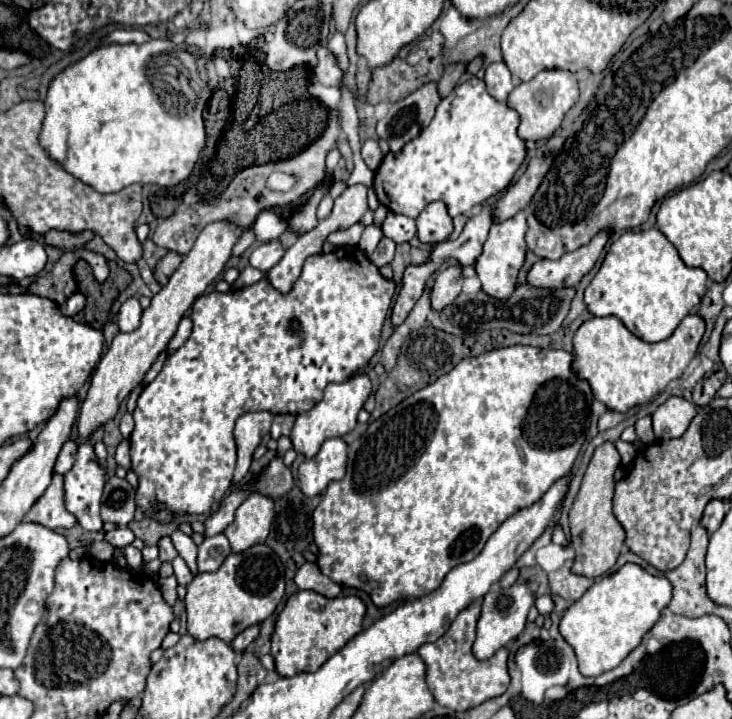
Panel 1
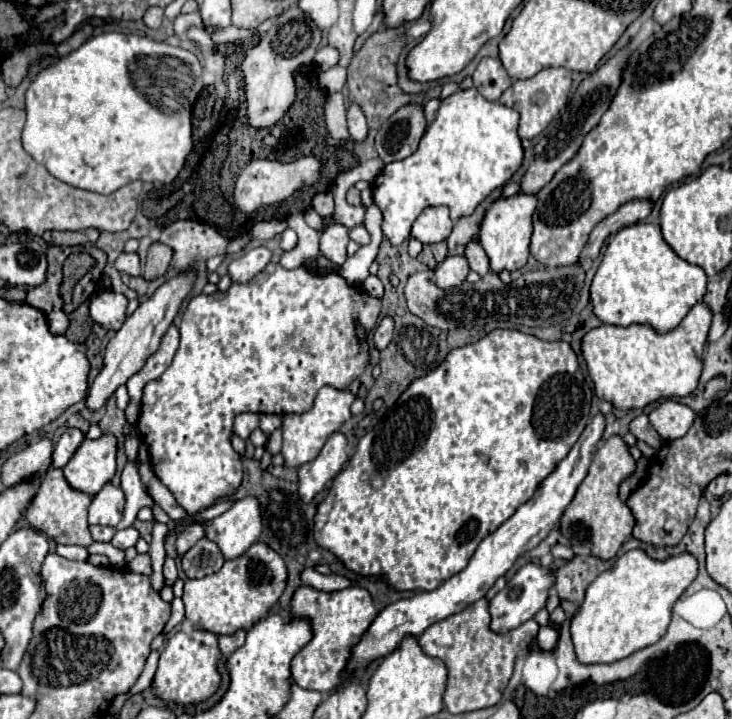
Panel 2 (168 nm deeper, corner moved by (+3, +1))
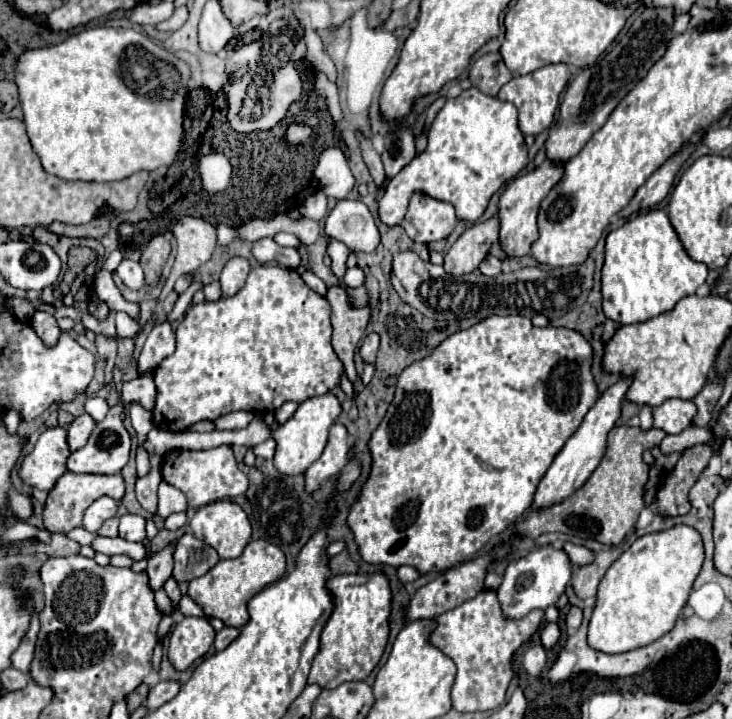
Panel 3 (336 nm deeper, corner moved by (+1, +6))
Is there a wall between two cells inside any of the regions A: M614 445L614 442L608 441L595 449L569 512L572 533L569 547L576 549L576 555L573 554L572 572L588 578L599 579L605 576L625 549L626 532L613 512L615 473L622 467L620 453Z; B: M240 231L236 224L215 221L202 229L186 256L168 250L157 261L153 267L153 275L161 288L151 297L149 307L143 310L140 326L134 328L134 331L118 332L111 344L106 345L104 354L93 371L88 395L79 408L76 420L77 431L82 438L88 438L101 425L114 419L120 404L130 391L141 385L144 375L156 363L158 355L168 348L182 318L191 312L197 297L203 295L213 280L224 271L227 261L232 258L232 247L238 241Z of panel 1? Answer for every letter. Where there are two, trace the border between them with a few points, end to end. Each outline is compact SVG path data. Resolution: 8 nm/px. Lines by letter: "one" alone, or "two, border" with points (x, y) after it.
A: one
B: two, border (183, 256), (173, 273), (161, 286)

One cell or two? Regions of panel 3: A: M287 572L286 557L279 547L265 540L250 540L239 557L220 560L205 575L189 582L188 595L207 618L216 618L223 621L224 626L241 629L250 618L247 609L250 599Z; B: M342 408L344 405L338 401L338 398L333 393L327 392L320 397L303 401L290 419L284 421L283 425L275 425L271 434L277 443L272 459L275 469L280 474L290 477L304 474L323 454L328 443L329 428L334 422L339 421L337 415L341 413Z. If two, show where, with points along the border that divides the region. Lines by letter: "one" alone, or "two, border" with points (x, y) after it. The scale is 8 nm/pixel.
A: one
B: one

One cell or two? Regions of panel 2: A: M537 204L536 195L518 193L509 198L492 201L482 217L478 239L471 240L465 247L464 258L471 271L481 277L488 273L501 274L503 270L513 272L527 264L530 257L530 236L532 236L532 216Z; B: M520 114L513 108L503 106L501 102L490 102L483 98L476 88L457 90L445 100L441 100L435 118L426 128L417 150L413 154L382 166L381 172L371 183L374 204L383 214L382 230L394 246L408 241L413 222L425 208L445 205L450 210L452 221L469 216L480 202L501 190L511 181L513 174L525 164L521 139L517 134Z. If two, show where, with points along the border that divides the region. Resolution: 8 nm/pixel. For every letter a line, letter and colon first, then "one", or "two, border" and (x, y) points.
A: two, border (478, 239), (481, 248), (488, 258), (490, 272)
B: one

